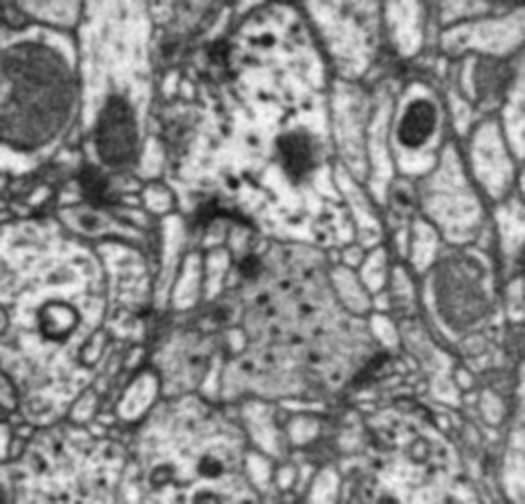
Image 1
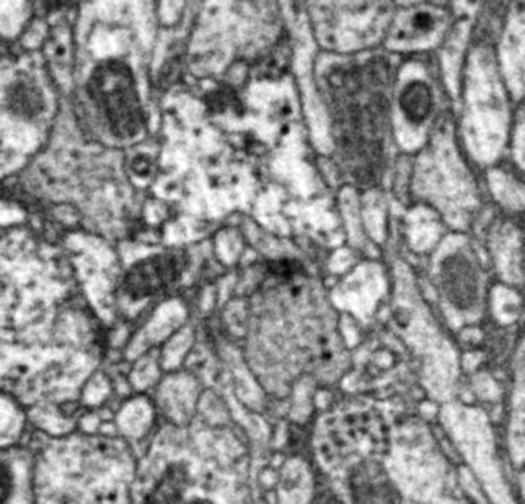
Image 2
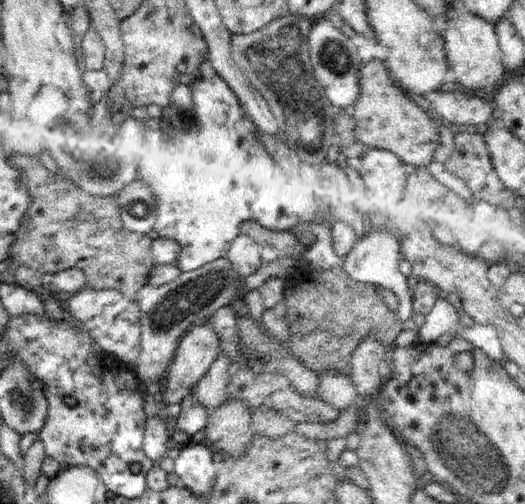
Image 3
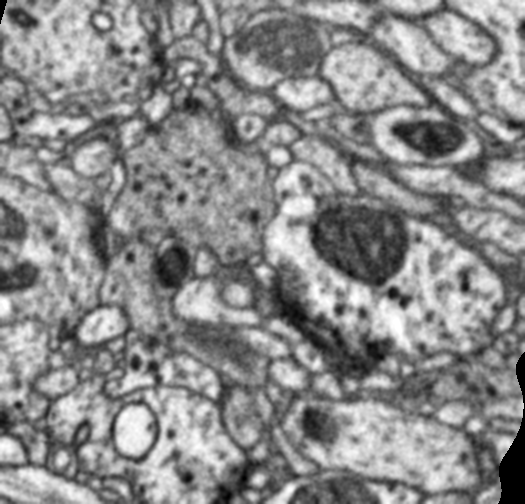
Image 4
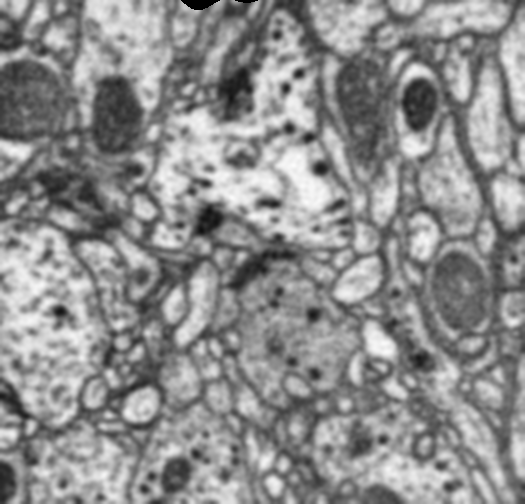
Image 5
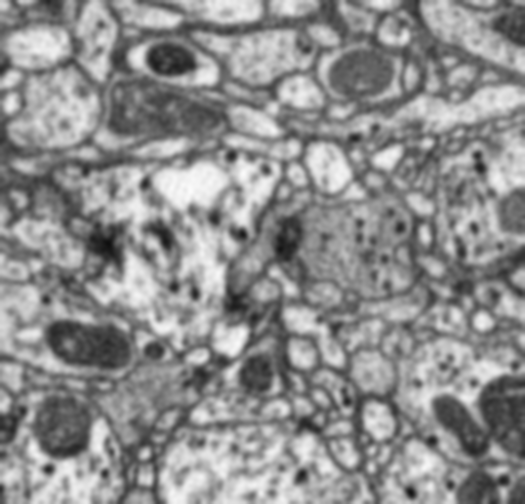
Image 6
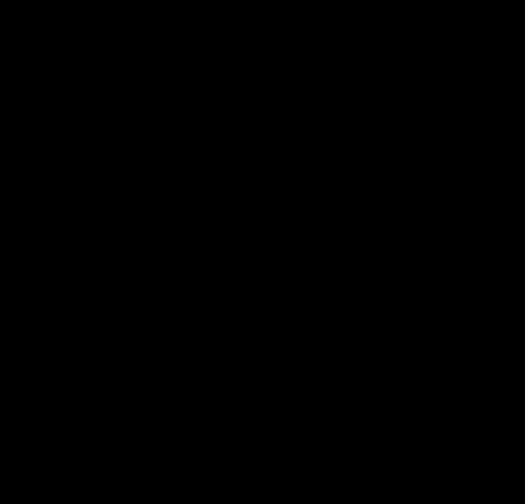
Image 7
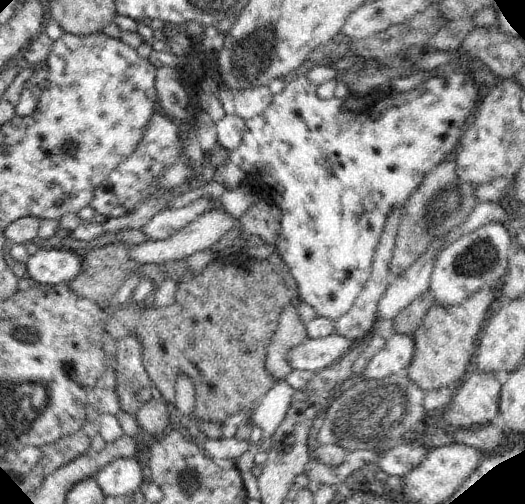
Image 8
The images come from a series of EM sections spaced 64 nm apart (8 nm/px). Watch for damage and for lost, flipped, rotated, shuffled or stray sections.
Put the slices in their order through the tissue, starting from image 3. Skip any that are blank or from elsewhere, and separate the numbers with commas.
3, 2, 6, 5, 8, 1, 4

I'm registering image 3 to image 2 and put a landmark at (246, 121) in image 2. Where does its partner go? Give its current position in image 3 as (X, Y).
(203, 133)

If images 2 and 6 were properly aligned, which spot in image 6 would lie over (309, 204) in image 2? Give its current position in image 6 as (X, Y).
(228, 178)

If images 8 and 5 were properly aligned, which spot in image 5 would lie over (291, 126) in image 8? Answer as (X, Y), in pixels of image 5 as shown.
(190, 152)

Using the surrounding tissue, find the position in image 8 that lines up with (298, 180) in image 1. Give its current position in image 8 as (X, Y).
(347, 228)

